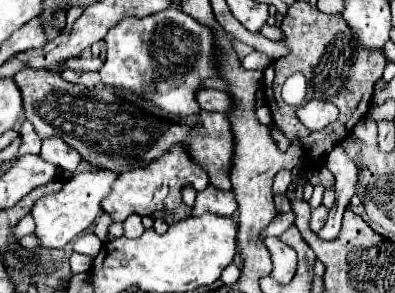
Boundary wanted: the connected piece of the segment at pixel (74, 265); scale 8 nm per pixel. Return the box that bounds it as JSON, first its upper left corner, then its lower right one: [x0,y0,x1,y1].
[70,253,93,273]

